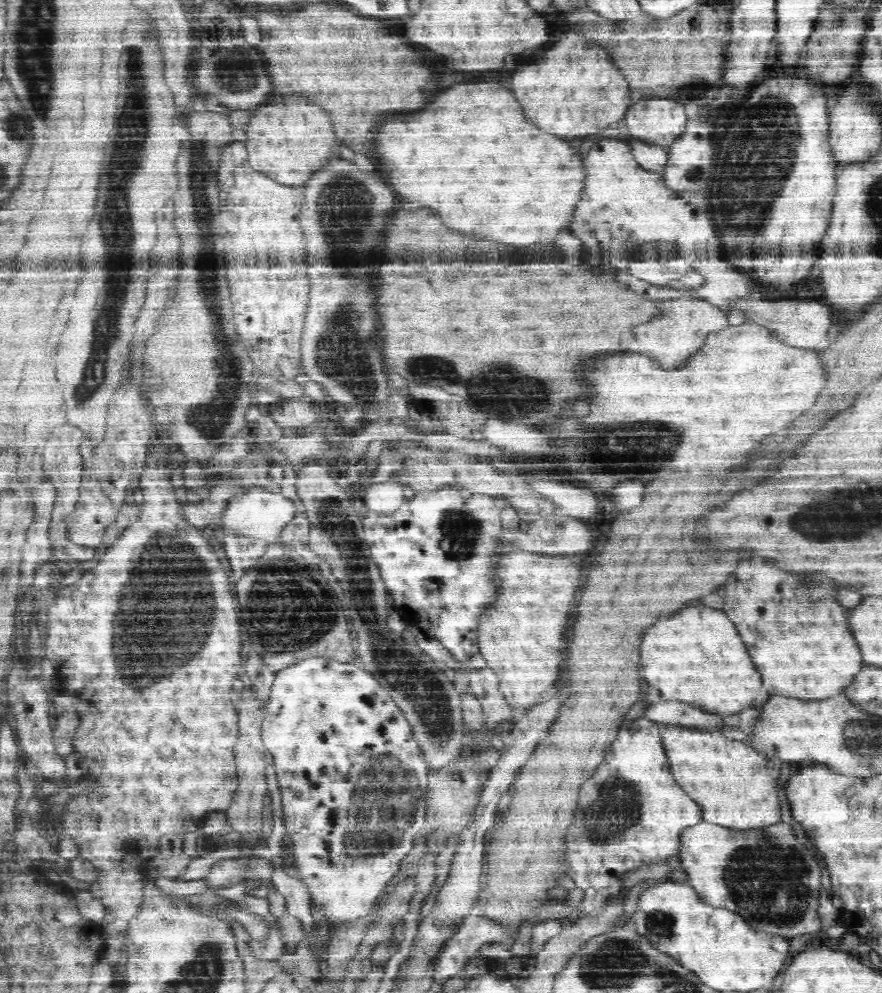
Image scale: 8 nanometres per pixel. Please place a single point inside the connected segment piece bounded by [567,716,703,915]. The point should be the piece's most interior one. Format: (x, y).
(621, 822)

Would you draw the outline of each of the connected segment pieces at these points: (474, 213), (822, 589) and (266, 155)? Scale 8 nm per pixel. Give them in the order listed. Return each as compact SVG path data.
M496 80L472 82L472 84L456 84L450 90L438 94L434 98L434 102L428 104L428 108L424 108L416 116L412 116L408 120L406 118L390 120L388 124L384 124L384 128L380 128L380 156L386 162L388 180L392 182L394 190L404 200L408 200L408 202L422 202L424 206L434 208L438 214L442 214L444 222L450 228L458 230L458 232L476 232L480 238L490 238L490 240L498 240L498 242L506 242L506 244L516 244L516 246L528 246L528 244L538 242L540 238L546 238L546 240L552 238L552 240L556 240L556 236L562 230L568 230L572 226L576 204L580 202L580 192L584 190L584 180L586 180L586 170L584 170L584 158L586 158L586 154L582 154L580 150L576 150L570 140L554 136L554 134L548 134L542 128L538 128L536 124L532 124L524 116L524 108L514 98L512 90L504 88Z
M758 554L752 556L750 560L740 562L736 572L728 578L723 611L728 612L728 618L736 624L740 636L744 636L744 642L748 644L748 650L756 660L756 668L760 668L764 688L770 694L796 696L804 700L828 698L834 696L836 692L842 692L848 684L852 684L854 676L865 665L863 652L856 638L852 636L854 632L850 630L852 608L838 604L837 590L834 581L824 574L817 572L794 576L778 568L772 560L766 560L764 556Z
M288 100L280 106L261 106L248 122L246 130L248 164L258 172L271 175L280 184L304 186L318 170L326 168L330 160L342 156L342 142L334 132L330 114L304 100Z

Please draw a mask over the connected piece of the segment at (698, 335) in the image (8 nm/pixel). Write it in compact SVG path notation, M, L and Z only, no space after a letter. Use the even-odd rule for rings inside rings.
M682 297L679 299L658 302L664 308L662 318L652 319L648 324L640 324L634 328L636 340L642 342L644 348L636 352L648 354L660 362L662 368L684 368L686 362L704 346L704 340L710 332L724 330L728 324L728 315L722 309L702 299Z

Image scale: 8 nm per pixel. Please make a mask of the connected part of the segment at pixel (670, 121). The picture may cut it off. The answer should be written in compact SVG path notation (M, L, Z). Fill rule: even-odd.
M650 93L642 96L626 110L626 124L632 136L642 141L669 146L671 142L685 132L686 108L683 101L675 97L664 96L662 93Z

